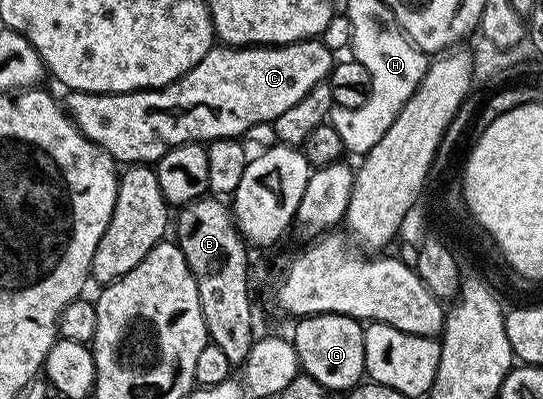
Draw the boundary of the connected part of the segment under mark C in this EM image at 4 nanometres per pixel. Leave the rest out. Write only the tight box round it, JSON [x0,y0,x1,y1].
[66,38,334,165]

